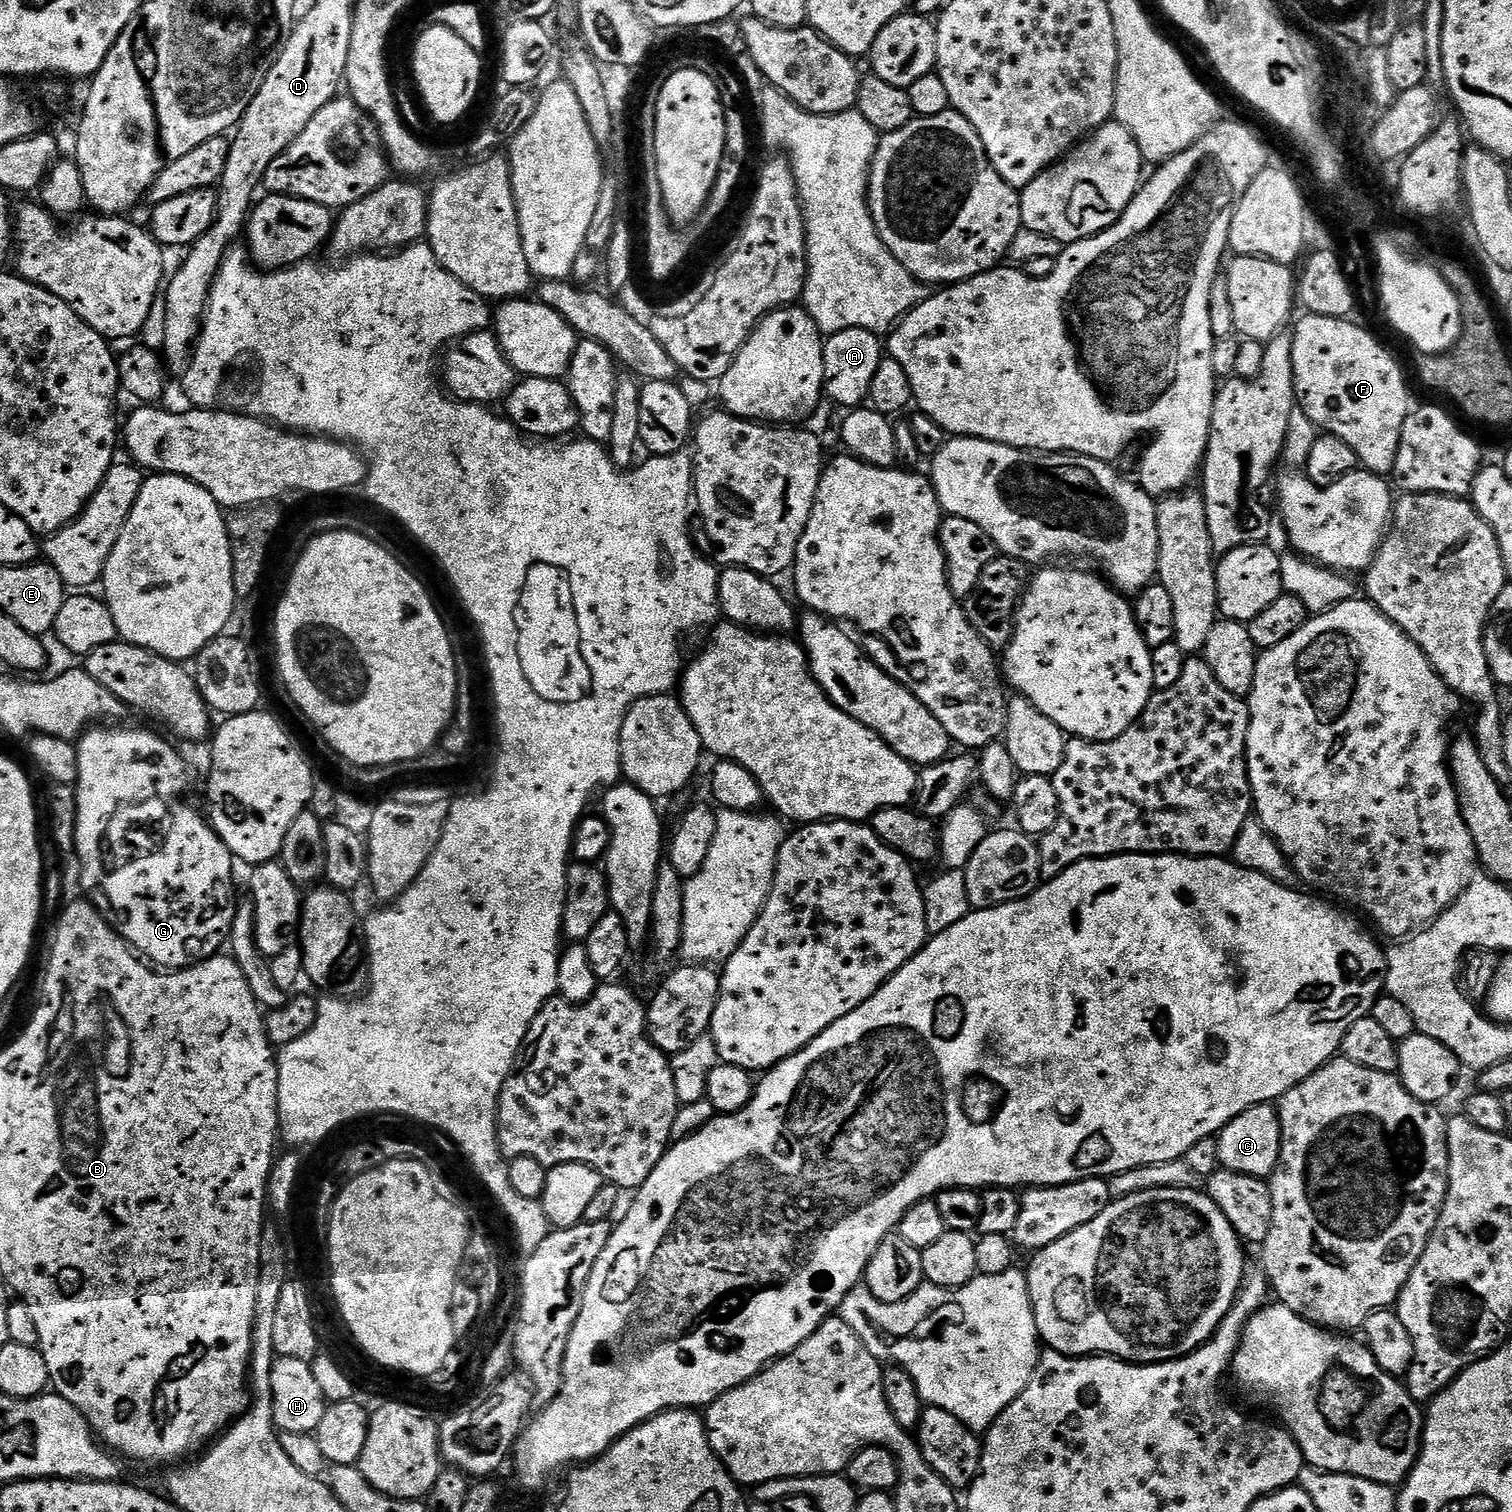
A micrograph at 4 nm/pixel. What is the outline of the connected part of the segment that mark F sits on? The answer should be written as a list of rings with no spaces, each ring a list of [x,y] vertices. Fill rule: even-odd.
[[[1311,314],[1301,315],[1301,320],[1295,321],[1296,328],[1292,332],[1292,345],[1294,346],[1294,386],[1296,387],[1296,403],[1306,414],[1306,418],[1310,418],[1310,422],[1316,424],[1317,429],[1321,433],[1337,436],[1342,438],[1342,442],[1346,442],[1346,446],[1350,446],[1350,450],[1354,450],[1354,454],[1358,454],[1361,465],[1369,472],[1377,474],[1391,473],[1394,466],[1394,458],[1398,454],[1398,442],[1402,438],[1402,426],[1406,422],[1410,411],[1410,403],[1408,404],[1408,384],[1404,381],[1404,372],[1396,365],[1396,360],[1367,332],[1364,328],[1359,328],[1356,324],[1351,324],[1351,319],[1345,318],[1326,318],[1325,316],[1313,316]]]

